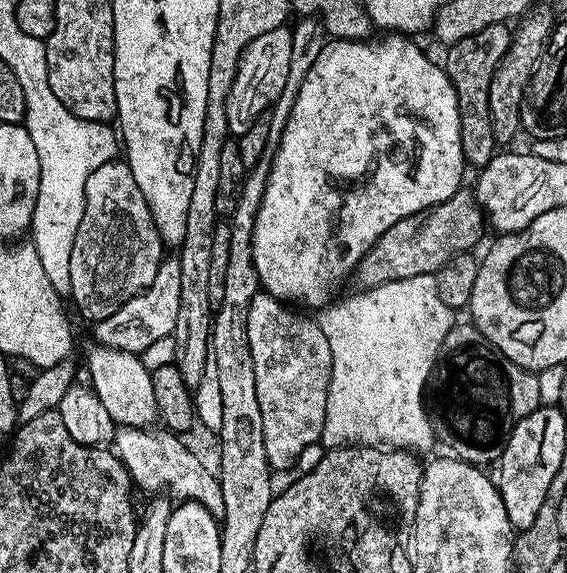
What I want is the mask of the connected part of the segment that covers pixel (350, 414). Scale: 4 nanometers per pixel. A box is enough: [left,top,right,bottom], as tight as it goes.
[318,274,454,452]

